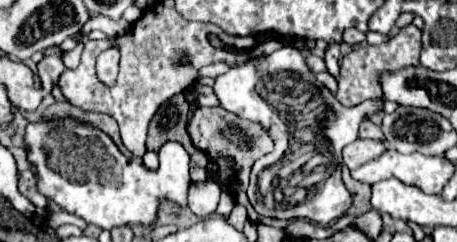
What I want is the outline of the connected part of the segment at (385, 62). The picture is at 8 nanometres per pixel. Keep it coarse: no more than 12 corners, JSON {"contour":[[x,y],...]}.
{"contour":[[414,24],[340,60],[336,98],[382,98],[380,76],[418,66]]}

